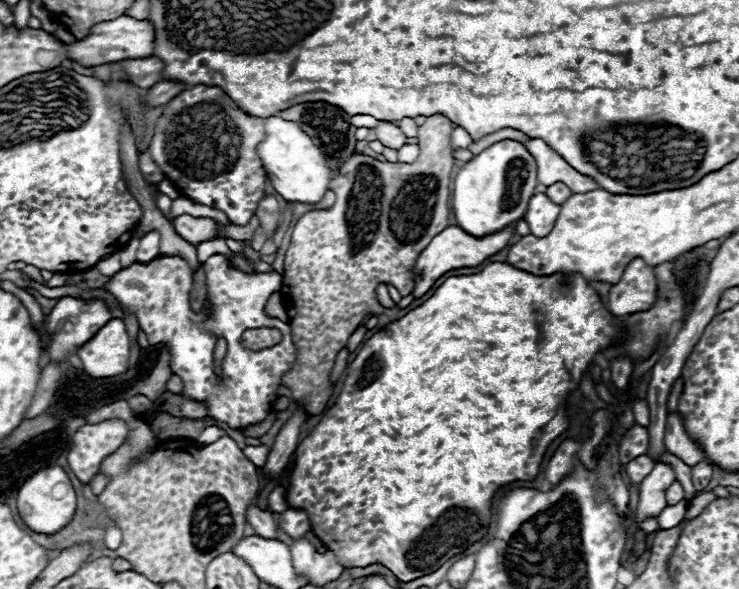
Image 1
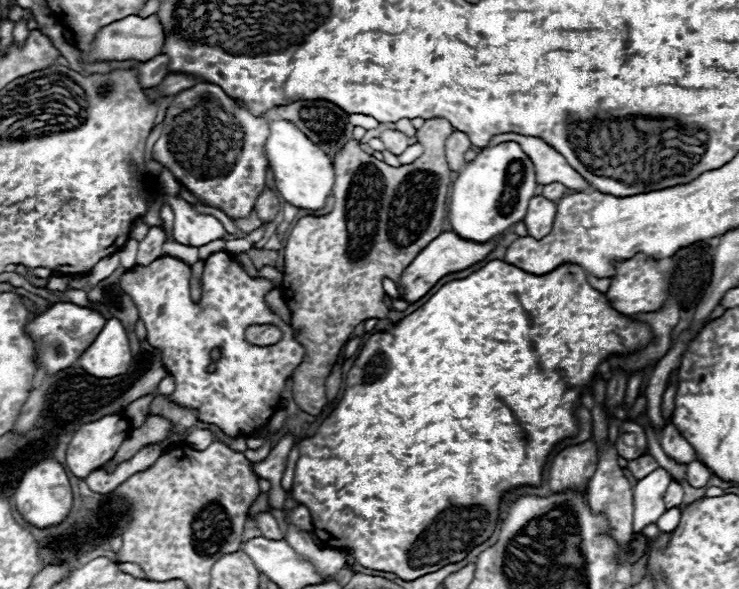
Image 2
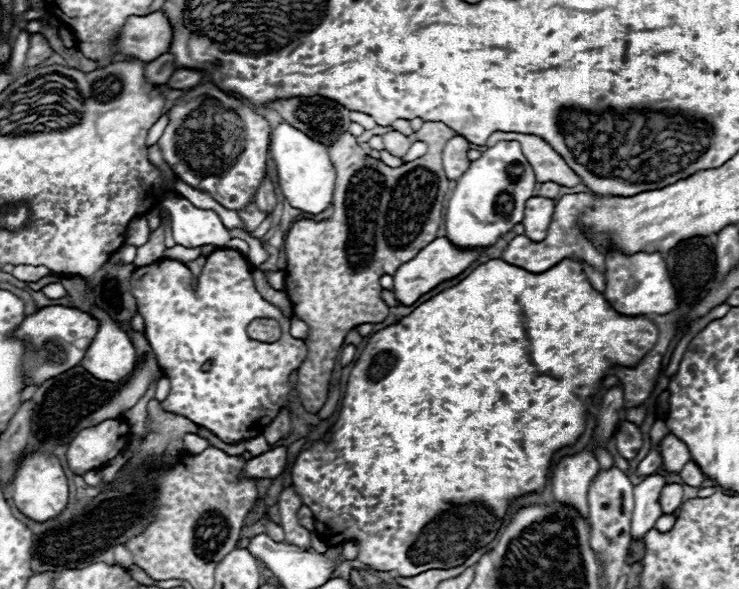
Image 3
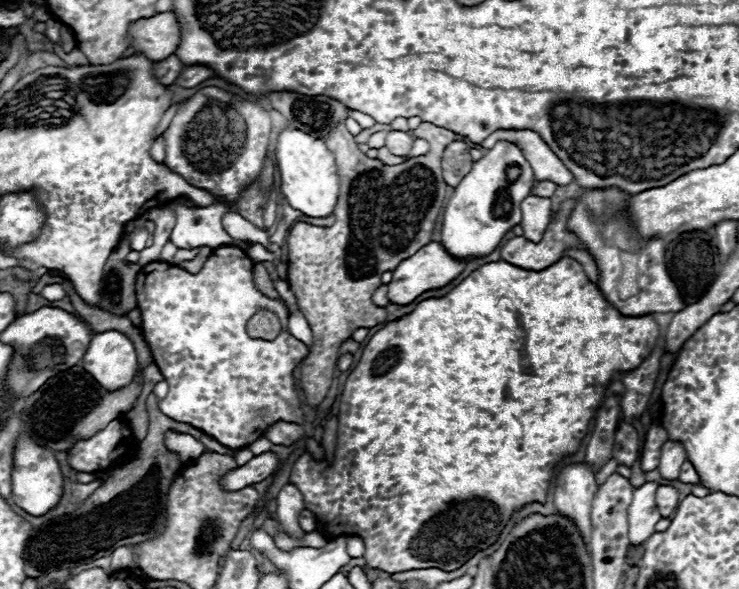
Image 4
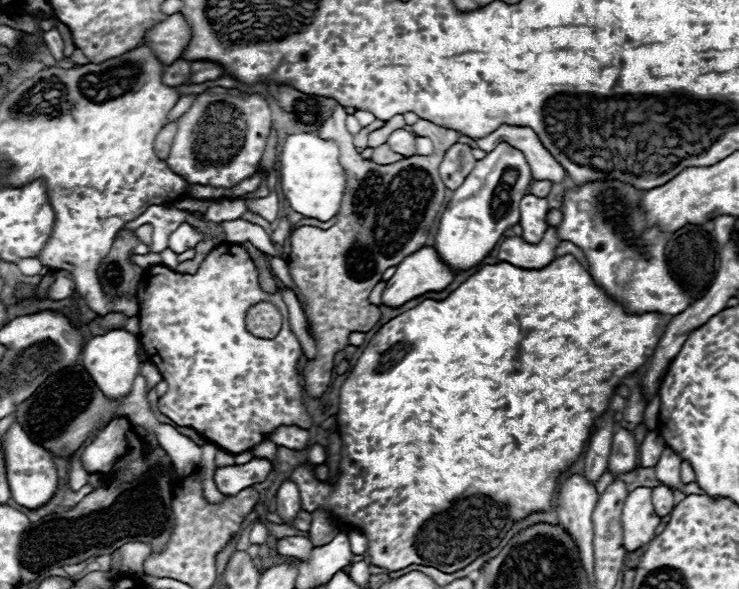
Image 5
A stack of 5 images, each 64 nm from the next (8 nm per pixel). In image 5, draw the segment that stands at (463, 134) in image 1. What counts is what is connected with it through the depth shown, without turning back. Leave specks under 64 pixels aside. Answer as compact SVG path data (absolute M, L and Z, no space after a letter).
M454 144L446 152L446 156L440 164L440 178L442 178L444 186L450 190L456 190L464 182L464 178L472 172L474 164L476 164L476 160L472 156L472 148L466 144Z

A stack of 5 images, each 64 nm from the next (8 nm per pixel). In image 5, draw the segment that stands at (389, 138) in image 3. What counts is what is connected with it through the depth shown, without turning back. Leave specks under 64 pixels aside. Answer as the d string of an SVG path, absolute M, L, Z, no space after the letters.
M404 128L394 130L388 138L388 146L392 146L392 150L396 150L398 154L402 154L404 158L408 156L416 156L416 136Z

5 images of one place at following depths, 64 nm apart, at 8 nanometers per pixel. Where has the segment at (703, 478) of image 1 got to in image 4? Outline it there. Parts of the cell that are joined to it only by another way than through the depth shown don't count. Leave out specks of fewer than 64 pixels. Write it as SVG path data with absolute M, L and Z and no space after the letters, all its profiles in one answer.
M688 460L682 464L682 470L680 470L680 482L684 482L684 484L698 484L698 482L700 482L700 478L698 478L694 466L692 466Z

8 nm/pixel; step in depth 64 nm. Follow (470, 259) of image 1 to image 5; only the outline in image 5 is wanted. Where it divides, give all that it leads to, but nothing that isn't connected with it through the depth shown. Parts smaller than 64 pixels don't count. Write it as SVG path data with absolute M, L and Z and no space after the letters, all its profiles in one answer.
M424 246L398 264L396 274L386 282L382 304L398 308L424 292L444 290L452 280L452 270L444 266L436 250L432 246Z

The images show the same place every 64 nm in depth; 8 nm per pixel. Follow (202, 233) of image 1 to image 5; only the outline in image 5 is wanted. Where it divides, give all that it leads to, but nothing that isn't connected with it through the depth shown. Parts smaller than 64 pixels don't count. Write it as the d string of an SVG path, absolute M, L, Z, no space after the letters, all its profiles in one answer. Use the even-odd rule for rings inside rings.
M224 198L224 202L212 202L212 206L204 214L204 218L212 220L212 222L224 222L224 220L242 218L244 212L246 212L246 206L240 198L236 198L236 200L226 200ZM182 224L180 228L176 228L176 230L170 234L170 238L168 238L168 248L170 248L172 252L176 252L176 254L182 254L182 252L186 252L188 248L194 248L194 246L198 244L198 240L204 240L204 238L214 240L214 244L224 242L224 240L216 240L216 238L212 238L212 236L202 236L202 234L196 232L190 224Z

